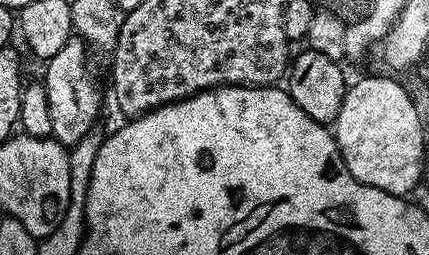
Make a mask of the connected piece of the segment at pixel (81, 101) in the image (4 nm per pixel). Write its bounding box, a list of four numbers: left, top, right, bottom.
[42,35,100,147]

